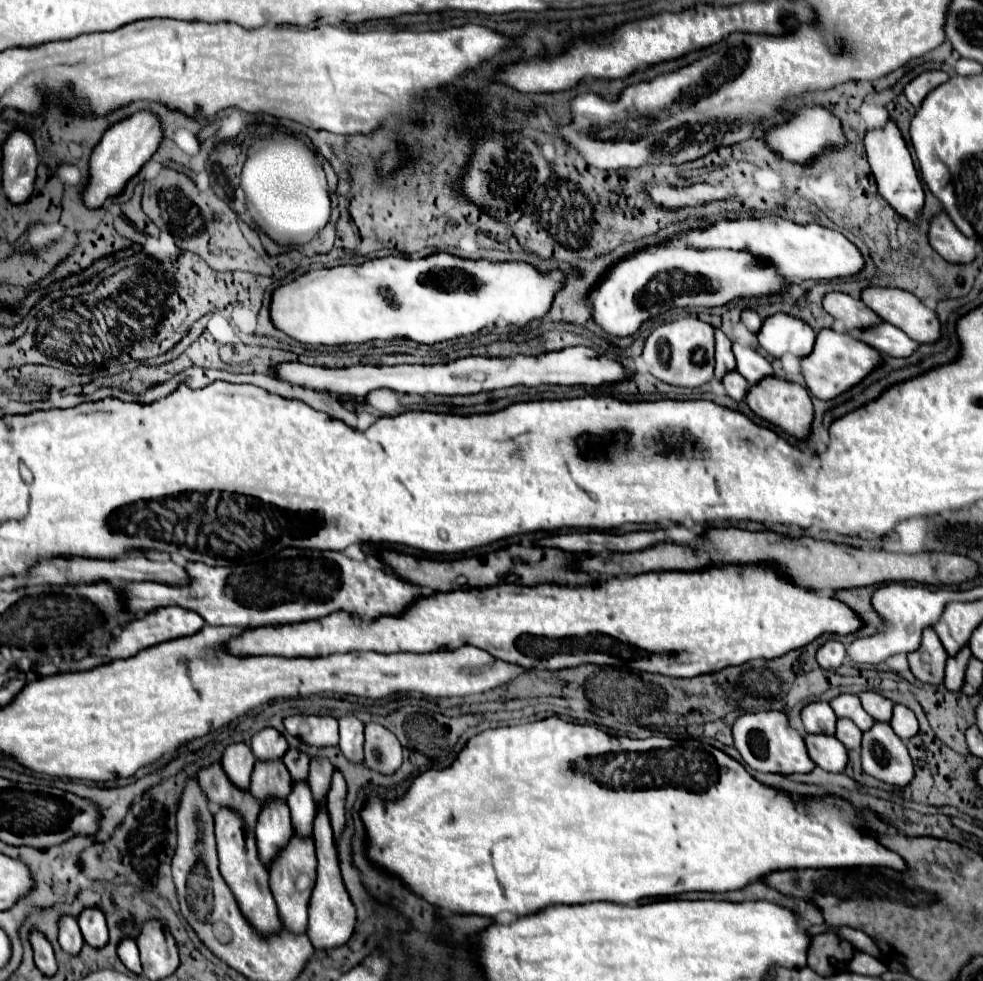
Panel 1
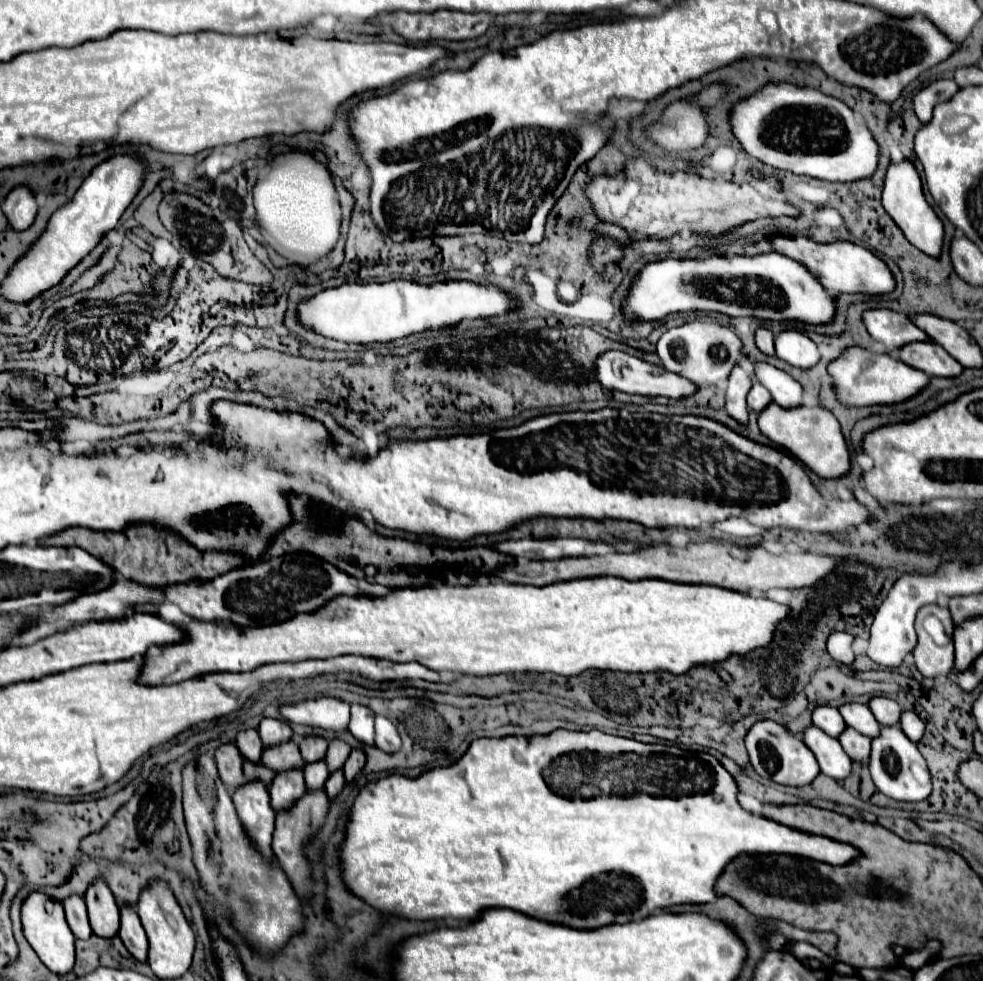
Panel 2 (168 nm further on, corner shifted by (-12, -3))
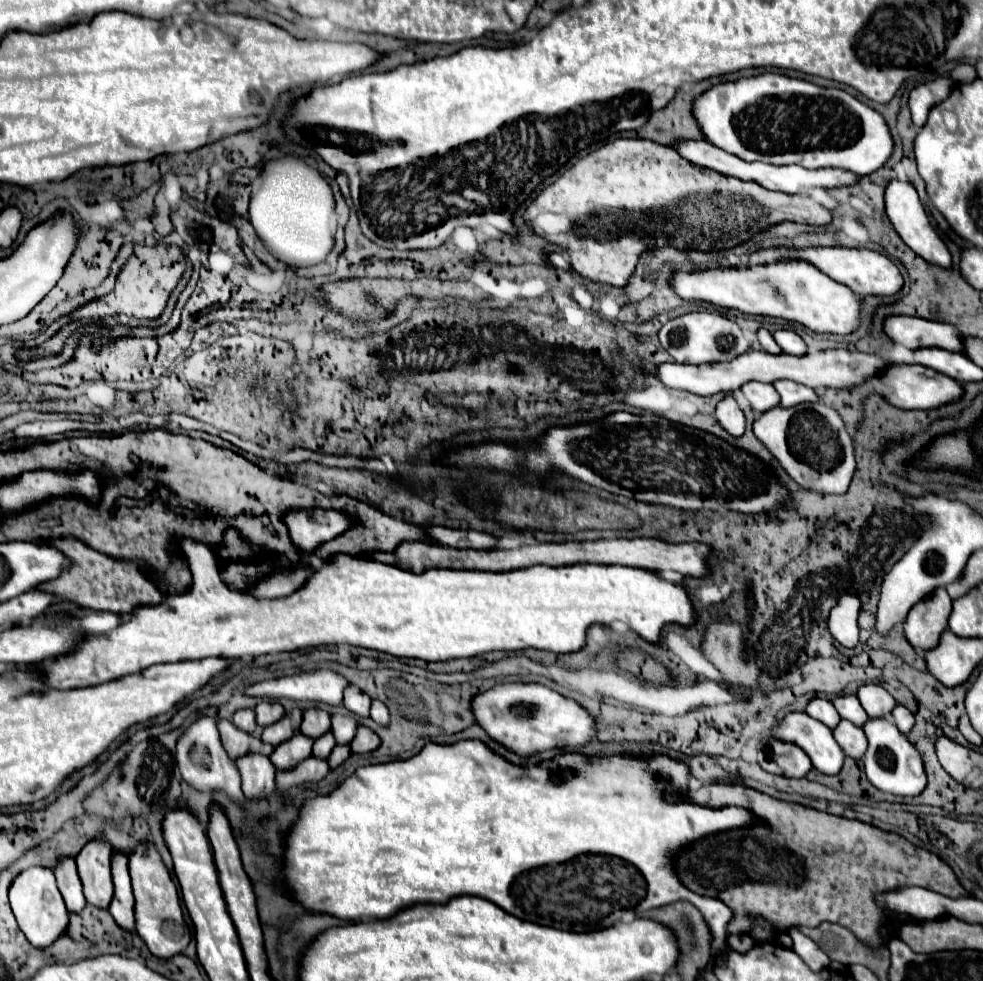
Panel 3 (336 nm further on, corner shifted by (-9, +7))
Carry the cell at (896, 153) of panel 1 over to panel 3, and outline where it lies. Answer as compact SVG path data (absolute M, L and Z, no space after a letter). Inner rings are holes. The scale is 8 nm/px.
M891 180L887 184L887 190L885 190L885 210L887 210L887 216L893 224L893 228L897 230L897 234L901 236L901 240L913 250L917 252L919 256L923 256L927 262L931 264L937 264L937 266L943 266L943 268L949 268L951 266L951 254L945 246L945 242L939 238L937 230L933 228L919 196L917 196L917 190L911 182L901 182L901 180Z

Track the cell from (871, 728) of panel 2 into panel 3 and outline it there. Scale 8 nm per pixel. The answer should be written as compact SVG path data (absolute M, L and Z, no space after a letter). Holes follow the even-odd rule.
M837 696L837 698L833 698L833 704L841 718L845 718L857 726L863 726L869 720L869 716L865 716L865 710L861 708L857 696Z

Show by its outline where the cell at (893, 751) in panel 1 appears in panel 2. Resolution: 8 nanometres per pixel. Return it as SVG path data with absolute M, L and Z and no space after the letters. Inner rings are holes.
M900 726L882 728L880 734L872 738L872 754L870 754L868 768L870 768L876 788L884 788L880 792L886 794L888 798L894 798L900 802L920 802L920 800L926 800L928 794L932 792L926 760L922 758L918 746L906 738Z

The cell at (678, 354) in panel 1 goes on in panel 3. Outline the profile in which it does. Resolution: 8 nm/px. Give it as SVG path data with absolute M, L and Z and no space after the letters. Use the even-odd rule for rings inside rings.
M691 312L669 320L659 330L661 346L673 356L677 364L707 364L707 362L727 362L743 352L747 352L749 342L741 328L719 312Z

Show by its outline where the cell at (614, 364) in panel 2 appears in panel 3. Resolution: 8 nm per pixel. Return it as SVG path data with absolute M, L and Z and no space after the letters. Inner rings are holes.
M749 350L743 356L737 356L735 360L729 362L717 362L717 364L701 364L701 366L687 366L687 364L659 364L655 370L655 376L673 390L685 390L691 394L699 396L711 396L717 392L735 392L739 390L745 382L757 380L757 382L775 382L781 378L795 380L799 384L805 384L809 388L849 388L855 384L861 384L873 376L877 376L889 360L877 358L873 354L863 354L863 352L849 352L849 350L823 350L817 354L805 354L805 356L791 356L791 354L767 354L767 352L757 352Z

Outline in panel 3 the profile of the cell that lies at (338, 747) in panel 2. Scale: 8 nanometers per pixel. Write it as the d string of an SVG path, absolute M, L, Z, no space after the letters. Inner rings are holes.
M347 716L331 718L331 732L333 732L337 744L349 744L355 736L355 730L357 730L357 722L353 718L347 718Z

